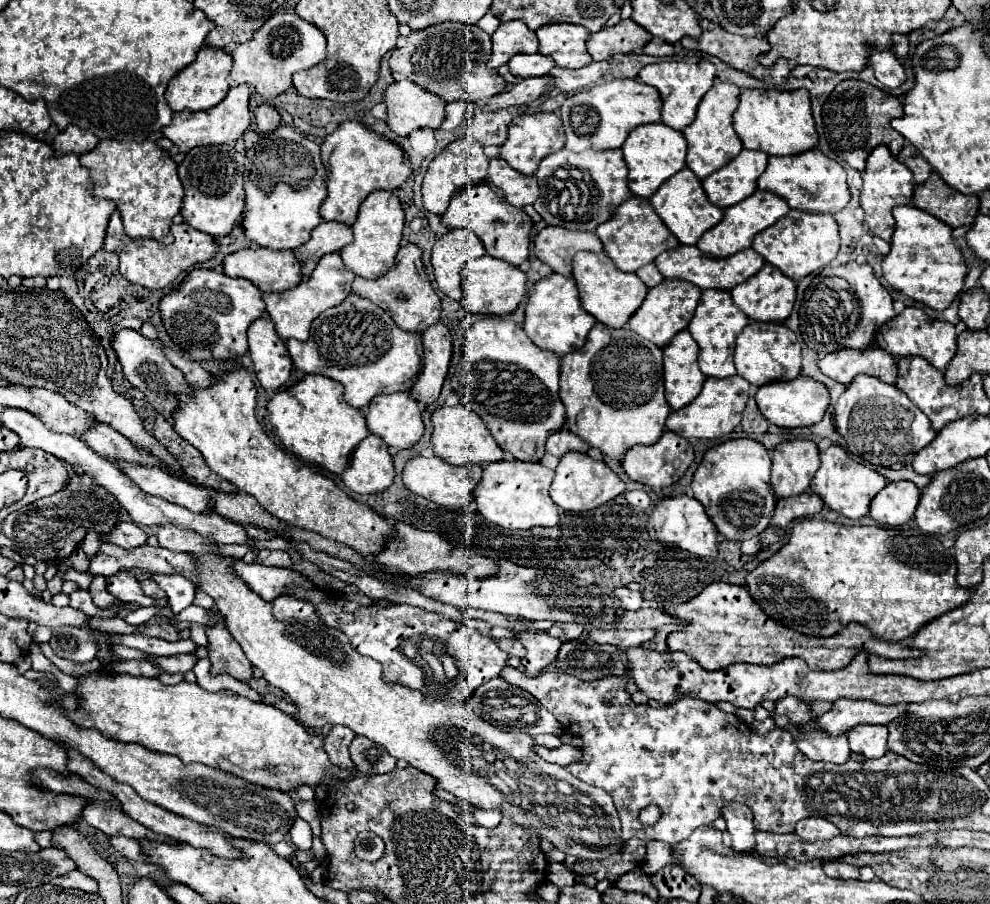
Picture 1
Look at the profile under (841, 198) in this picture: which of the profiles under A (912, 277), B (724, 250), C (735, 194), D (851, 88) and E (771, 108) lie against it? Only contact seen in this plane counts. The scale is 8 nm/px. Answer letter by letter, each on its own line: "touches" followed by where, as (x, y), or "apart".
A: apart
B: touches (776, 195)
C: touches (762, 172)
D: touches (831, 157)
E: touches (792, 154)

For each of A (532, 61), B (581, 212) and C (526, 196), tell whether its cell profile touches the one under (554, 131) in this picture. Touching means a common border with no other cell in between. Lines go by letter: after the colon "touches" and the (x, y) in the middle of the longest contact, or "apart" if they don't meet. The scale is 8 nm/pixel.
A: apart
B: touches (544, 157)
C: touches (514, 168)

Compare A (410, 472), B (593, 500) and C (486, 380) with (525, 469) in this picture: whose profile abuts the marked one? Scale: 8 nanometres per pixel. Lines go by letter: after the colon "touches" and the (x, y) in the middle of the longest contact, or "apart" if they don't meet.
A: touches (476, 484)
B: touches (550, 496)
C: touches (526, 461)

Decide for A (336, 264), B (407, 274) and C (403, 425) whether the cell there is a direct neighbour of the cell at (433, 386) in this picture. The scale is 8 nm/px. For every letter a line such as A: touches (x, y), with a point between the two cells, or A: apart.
A: apart
B: touches (430, 326)
C: touches (413, 397)

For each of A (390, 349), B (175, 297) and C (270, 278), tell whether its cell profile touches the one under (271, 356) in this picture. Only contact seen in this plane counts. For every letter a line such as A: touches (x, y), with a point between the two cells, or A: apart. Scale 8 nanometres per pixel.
A: touches (289, 354)
B: touches (248, 328)
C: apart

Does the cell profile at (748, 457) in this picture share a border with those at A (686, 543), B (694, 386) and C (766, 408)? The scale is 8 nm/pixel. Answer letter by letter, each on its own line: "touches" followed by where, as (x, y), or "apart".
A: touches (701, 504)
B: apart
C: apart

